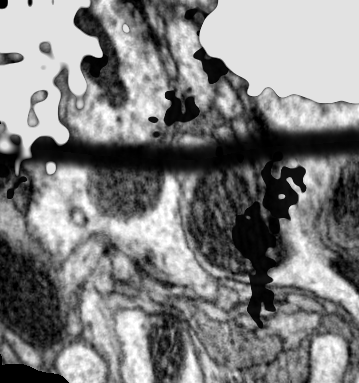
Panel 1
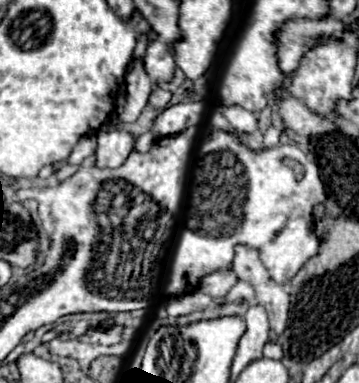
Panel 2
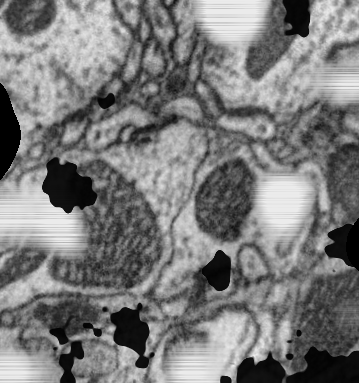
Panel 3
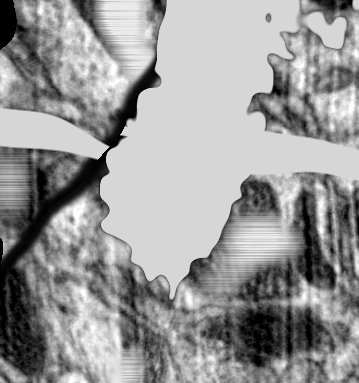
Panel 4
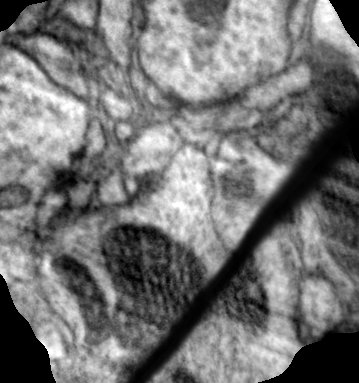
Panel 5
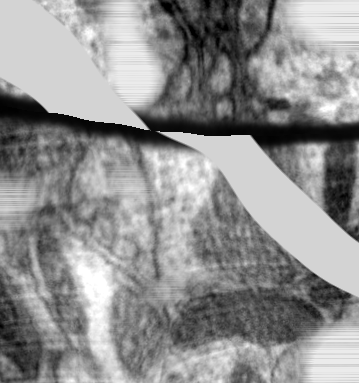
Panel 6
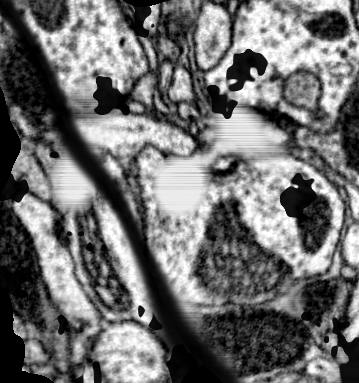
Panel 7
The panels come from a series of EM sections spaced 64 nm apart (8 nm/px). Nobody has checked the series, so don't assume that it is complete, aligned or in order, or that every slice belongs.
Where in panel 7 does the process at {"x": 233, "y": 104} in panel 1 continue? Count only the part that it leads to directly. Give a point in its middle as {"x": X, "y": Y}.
{"x": 182, "y": 83}

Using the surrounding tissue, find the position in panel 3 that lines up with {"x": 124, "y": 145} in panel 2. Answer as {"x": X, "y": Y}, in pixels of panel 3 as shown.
{"x": 104, "y": 132}

